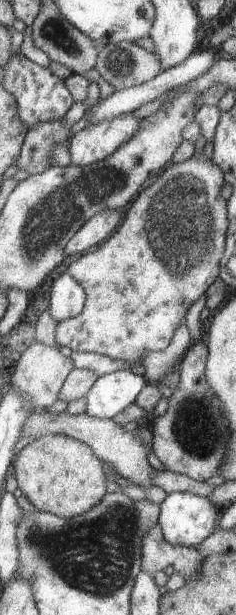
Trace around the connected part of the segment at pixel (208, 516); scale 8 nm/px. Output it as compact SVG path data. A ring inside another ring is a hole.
M174 492L164 499L160 507L158 524L169 544L195 548L203 544L203 541L206 541L217 530L219 508L207 498L188 492Z

